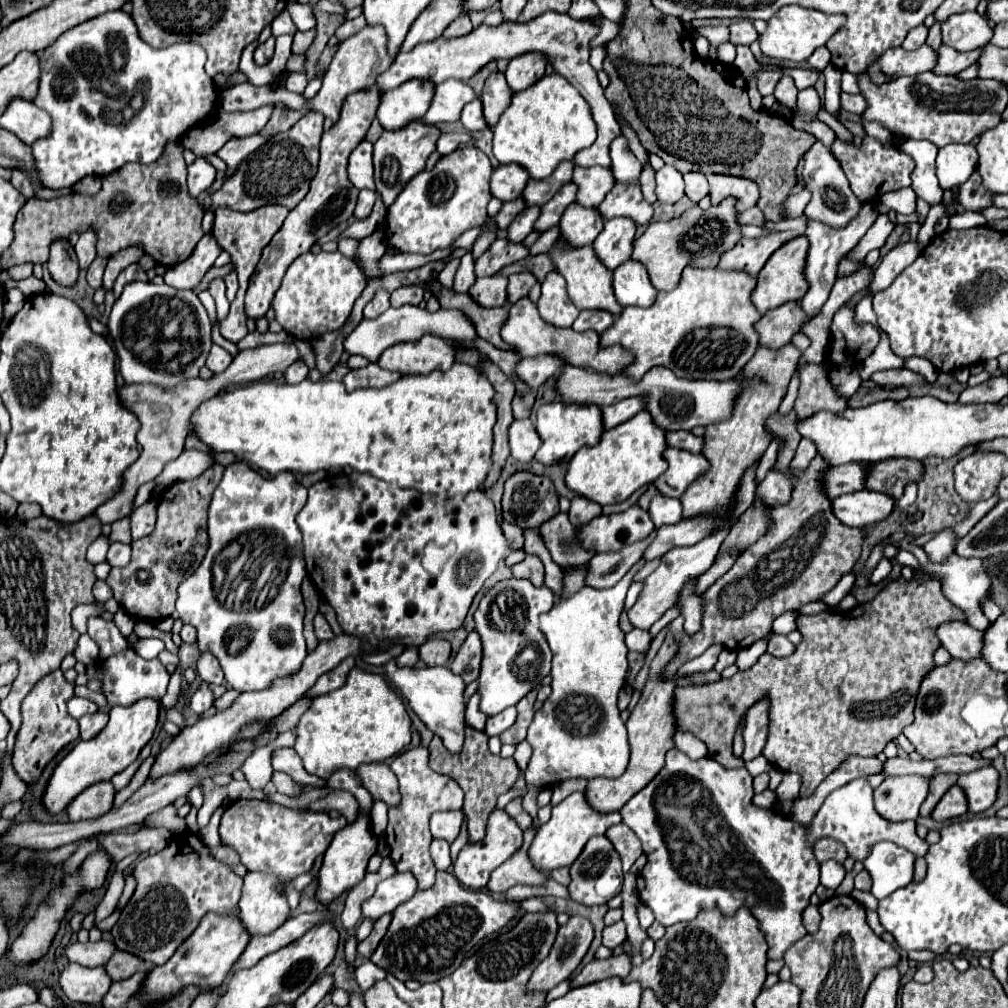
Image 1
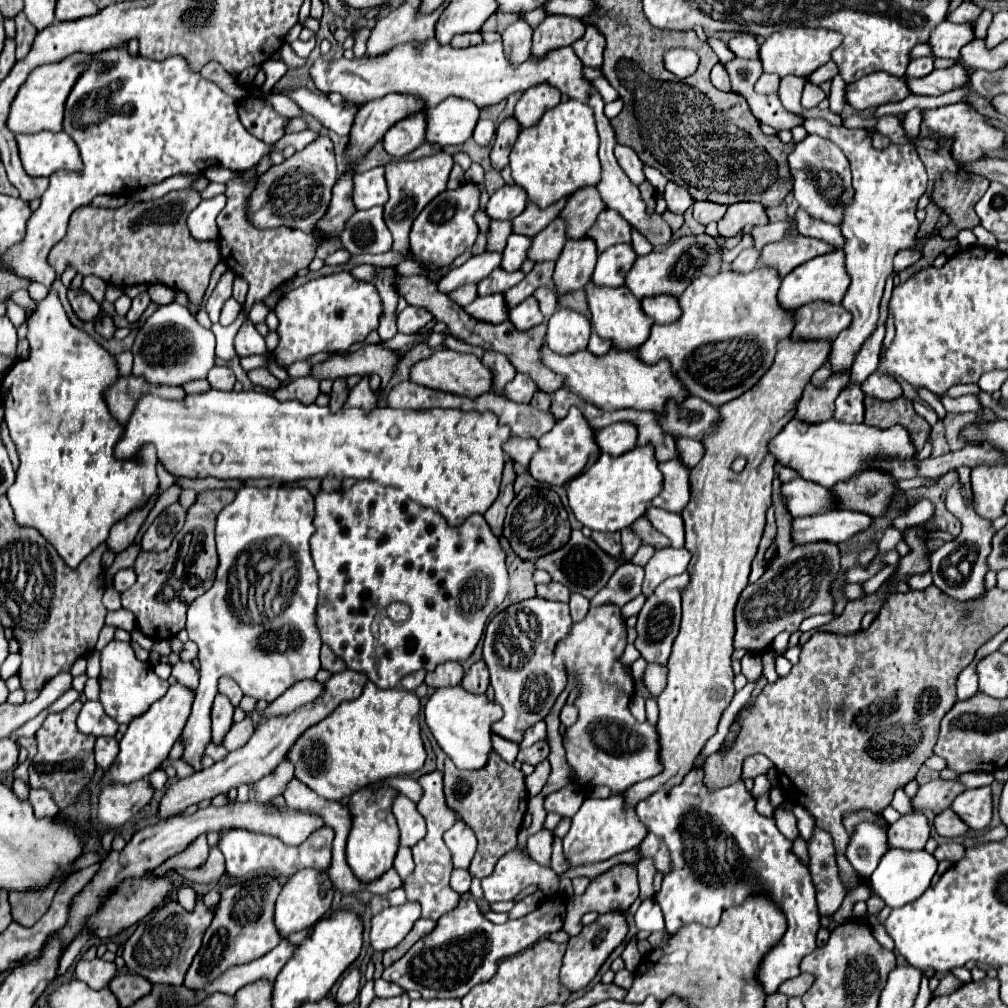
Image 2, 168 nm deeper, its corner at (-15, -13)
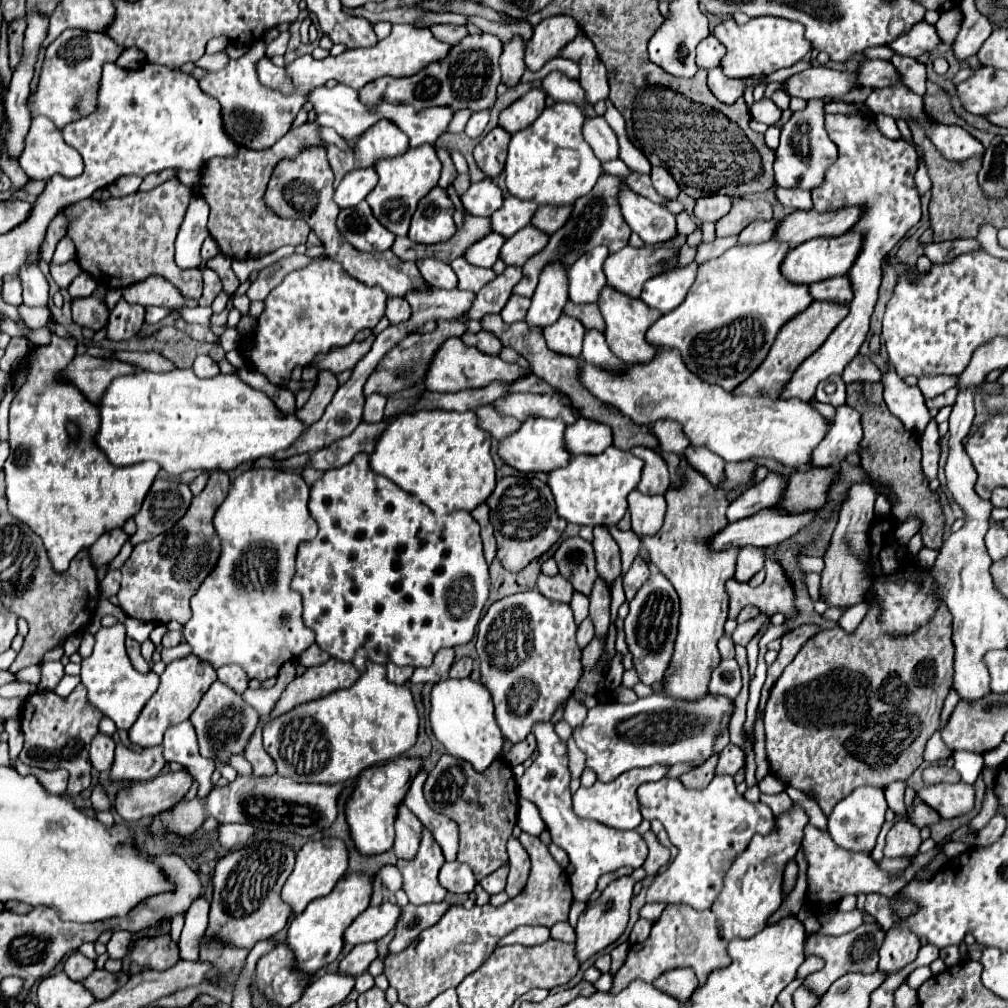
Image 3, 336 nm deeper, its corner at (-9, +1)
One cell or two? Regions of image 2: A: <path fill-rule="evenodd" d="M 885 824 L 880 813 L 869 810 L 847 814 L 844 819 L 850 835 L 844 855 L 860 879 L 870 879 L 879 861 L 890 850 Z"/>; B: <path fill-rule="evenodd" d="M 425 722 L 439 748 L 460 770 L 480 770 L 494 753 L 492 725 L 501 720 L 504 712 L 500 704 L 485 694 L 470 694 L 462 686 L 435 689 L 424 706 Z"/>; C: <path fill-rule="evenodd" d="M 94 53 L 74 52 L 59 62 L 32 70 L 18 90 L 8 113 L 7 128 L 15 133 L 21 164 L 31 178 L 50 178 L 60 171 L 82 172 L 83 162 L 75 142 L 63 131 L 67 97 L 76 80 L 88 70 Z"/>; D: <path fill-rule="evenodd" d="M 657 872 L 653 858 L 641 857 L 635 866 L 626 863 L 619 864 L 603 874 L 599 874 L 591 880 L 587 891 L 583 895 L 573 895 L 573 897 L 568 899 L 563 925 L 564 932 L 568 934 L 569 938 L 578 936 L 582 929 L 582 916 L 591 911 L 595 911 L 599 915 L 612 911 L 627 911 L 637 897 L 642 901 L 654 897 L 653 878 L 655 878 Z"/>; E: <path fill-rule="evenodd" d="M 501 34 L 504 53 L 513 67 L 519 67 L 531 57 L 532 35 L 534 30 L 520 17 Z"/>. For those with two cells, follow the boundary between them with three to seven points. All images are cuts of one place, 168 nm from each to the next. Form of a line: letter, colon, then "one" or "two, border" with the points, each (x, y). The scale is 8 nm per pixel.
A: two, border (884, 824), (878, 820), (864, 818), (849, 834)
B: one
C: two, border (62, 131), (42, 130), (33, 133), (18, 133), (16, 135)
D: two, border (636, 865), (637, 885), (639, 888), (638, 896)
E: one

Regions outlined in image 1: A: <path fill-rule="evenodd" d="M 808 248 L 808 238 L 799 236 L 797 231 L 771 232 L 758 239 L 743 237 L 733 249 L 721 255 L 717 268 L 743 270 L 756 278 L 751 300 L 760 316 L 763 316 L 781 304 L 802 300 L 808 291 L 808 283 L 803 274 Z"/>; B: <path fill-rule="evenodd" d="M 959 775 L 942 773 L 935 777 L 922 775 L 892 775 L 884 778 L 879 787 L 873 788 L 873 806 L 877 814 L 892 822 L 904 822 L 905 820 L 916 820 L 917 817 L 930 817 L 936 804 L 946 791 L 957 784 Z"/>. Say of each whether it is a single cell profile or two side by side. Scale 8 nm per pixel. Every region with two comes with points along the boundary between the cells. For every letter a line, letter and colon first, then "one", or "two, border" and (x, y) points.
A: two, border (798, 236), (784, 242), (767, 259), (757, 273), (756, 278)
B: two, border (931, 777), (928, 783), (927, 795), (918, 809), (919, 814)

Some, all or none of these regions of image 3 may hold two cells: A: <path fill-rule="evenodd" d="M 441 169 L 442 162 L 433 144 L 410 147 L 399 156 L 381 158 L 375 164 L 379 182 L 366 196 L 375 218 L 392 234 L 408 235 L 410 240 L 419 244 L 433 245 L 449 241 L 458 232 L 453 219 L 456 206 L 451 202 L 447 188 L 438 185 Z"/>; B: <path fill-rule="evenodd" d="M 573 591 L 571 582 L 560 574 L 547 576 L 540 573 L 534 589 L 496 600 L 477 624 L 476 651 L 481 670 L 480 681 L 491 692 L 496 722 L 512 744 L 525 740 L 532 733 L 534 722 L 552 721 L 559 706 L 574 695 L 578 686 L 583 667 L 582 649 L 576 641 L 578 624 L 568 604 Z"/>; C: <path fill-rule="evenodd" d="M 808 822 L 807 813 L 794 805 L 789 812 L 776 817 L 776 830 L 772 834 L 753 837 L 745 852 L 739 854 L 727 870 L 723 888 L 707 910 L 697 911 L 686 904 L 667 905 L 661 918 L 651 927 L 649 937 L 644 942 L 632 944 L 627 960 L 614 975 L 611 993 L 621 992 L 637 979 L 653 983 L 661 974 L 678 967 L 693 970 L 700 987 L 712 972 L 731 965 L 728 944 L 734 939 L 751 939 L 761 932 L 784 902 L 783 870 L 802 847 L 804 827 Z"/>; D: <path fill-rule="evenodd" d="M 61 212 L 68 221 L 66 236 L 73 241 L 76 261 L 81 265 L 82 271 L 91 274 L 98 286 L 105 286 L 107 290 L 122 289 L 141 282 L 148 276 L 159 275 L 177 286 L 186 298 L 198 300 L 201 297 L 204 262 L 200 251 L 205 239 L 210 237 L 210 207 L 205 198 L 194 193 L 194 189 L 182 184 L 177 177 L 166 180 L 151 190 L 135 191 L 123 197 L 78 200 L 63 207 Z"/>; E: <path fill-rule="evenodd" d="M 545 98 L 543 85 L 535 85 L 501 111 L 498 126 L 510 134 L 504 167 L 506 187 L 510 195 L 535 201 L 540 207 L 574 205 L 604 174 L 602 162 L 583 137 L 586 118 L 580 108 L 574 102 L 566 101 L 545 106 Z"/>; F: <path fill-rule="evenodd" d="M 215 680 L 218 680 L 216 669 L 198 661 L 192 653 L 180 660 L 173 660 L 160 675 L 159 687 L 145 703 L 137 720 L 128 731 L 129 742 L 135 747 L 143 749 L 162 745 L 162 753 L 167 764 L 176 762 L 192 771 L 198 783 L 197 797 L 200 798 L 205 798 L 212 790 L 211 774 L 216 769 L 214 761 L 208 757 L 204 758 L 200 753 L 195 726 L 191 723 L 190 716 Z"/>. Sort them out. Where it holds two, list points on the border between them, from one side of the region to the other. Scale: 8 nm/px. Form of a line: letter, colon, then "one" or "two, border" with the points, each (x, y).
A: two, border (437, 185), (417, 203), (410, 218), (408, 234)
B: two, border (534, 588), (551, 600), (567, 603)
C: one
D: two, border (194, 193), (188, 199), (175, 237), (173, 257), (180, 267), (202, 267)
E: two, border (546, 106), (528, 125), (510, 135)
F: two, border (189, 719), (182, 719), (173, 724), (163, 734), (162, 744)

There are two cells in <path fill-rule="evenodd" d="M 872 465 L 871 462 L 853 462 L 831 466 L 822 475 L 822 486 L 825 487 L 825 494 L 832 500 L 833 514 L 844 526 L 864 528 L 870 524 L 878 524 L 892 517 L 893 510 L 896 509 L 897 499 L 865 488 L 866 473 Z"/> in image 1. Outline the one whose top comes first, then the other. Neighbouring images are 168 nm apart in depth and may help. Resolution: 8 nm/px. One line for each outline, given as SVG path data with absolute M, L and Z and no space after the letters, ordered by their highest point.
M853 462L829 467L822 475L825 494L832 500L840 495L865 489L866 473L872 465L871 462Z
M865 488L832 499L832 510L844 526L864 528L892 517L896 501L888 494Z

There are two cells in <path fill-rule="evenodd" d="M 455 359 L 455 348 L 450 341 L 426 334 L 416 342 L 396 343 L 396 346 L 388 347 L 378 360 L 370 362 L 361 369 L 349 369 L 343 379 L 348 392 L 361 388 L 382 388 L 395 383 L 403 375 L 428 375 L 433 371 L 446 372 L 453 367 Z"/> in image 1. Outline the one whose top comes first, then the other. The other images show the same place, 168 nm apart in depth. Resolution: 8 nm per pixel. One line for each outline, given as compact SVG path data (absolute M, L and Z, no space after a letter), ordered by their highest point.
M426 334L416 342L396 343L375 361L386 370L403 375L428 375L453 367L455 348L450 341Z
M370 362L366 367L361 369L349 369L343 379L345 388L348 392L361 388L382 388L395 383L400 379L401 374L395 371L386 370L380 367L376 362Z

